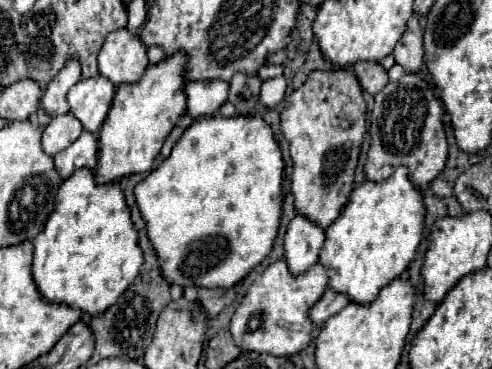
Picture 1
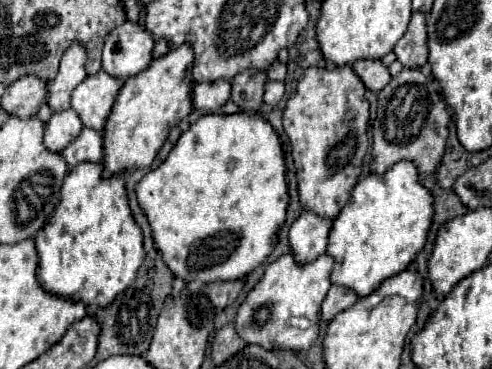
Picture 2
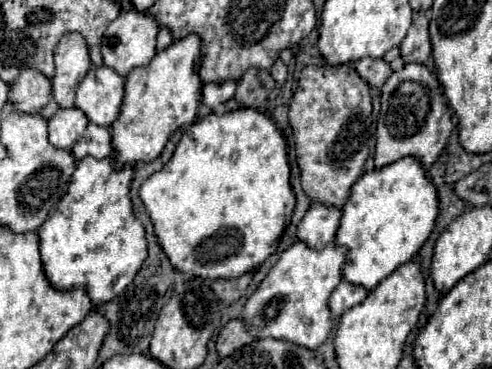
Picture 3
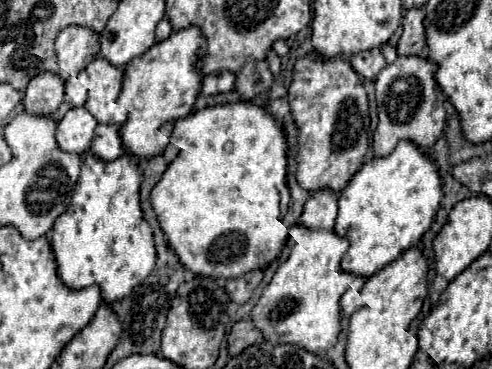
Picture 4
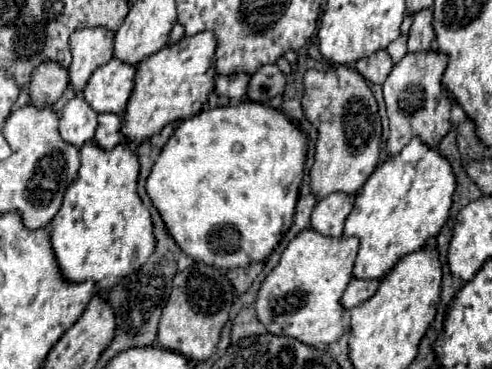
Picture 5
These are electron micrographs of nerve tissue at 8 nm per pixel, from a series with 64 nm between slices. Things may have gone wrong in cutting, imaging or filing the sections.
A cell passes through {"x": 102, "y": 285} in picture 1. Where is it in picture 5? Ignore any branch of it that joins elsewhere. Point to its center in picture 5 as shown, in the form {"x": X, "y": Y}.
{"x": 102, "y": 230}

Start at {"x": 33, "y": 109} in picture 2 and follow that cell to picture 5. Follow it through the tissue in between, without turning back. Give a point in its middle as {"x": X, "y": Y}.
{"x": 48, "y": 83}

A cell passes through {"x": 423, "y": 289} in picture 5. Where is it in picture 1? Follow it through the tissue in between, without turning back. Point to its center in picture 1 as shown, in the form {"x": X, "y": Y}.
{"x": 358, "y": 351}

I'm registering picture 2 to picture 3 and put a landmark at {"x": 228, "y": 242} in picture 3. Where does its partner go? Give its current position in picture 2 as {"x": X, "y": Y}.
{"x": 226, "y": 242}

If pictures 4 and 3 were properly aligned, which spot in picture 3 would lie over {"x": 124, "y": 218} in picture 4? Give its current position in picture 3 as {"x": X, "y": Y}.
{"x": 118, "y": 212}

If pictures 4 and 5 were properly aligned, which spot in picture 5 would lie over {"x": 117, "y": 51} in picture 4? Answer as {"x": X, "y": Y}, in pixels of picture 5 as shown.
{"x": 126, "y": 56}

